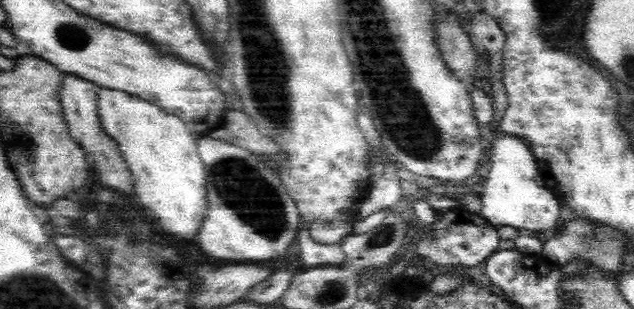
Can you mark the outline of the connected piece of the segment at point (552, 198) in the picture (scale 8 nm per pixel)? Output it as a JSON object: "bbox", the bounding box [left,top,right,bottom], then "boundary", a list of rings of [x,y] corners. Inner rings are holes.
{"bbox":[482,131,560,230],"boundary":[[[500,131],[489,151],[490,174],[486,178],[486,186],[483,186],[482,217],[490,224],[508,224],[526,230],[552,228],[560,218],[560,201],[550,189],[536,184],[538,163],[528,143],[516,135]]]}

